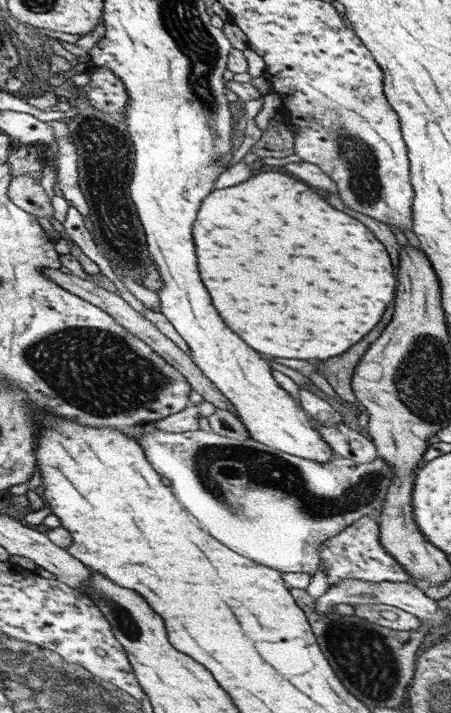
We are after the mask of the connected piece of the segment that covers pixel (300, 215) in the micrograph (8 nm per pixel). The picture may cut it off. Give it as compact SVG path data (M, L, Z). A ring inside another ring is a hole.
M261 172L251 175L249 180L213 190L208 196L202 199L199 211L193 221L193 242L195 242L195 256L197 256L197 266L199 266L199 276L211 296L211 302L223 322L253 350L275 356L275 358L299 358L299 360L325 360L329 356L345 352L349 346L353 346L359 338L363 338L381 318L385 312L385 306L393 298L393 270L387 258L387 252L383 250L381 242L373 238L373 234L355 218L345 216L343 212L331 208L325 200L321 200L309 186L293 180L293 176L280 174L279 172Z

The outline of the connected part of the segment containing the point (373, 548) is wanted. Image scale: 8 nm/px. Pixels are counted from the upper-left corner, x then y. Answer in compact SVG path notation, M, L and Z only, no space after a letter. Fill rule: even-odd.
M363 515L340 530L335 536L319 545L319 564L327 578L327 588L341 580L365 580L365 582L407 582L424 590L428 584L417 582L381 545L379 545L378 521L373 515Z

